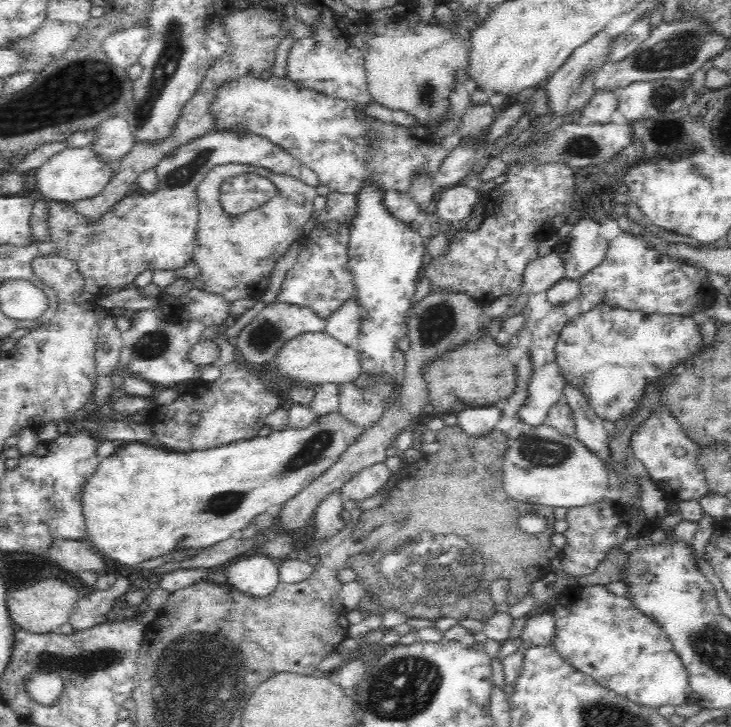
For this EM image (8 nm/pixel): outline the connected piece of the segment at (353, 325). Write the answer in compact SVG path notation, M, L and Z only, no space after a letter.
M355 294L350 300L346 300L345 306L340 308L328 321L325 322L324 334L335 338L344 346L356 348L357 336L360 328L360 313Z

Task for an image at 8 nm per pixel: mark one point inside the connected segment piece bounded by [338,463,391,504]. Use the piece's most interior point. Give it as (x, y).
(366, 482)

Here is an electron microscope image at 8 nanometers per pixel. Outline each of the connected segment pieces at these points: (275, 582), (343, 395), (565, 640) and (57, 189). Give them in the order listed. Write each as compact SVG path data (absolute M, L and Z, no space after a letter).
M246 555L223 570L230 585L254 598L270 596L281 583L278 563L265 556Z
M352 383L339 386L339 413L356 428L368 430L378 424L388 404L382 395L376 395L370 389L358 389Z
M594 585L594 590L590 588L590 594L592 594L592 598L588 600L586 596L582 596L582 598L576 598L576 600L568 600L558 602L551 611L556 617L556 636L554 638L554 642L552 645L554 648L574 667L578 669L580 672L584 674L588 674L592 676L592 678L600 684L600 686L615 692L618 696L624 697L626 700L632 701L634 704L638 704L644 708L652 708L657 709L660 706L682 706L682 704L689 704L692 702L691 690L690 690L690 675L688 675L688 669L684 667L684 663L678 657L678 653L676 653L676 649L674 649L674 643L672 643L672 639L668 637L668 634L664 632L664 629L660 627L652 617L645 615L644 612L640 611L636 604L632 603L632 600L628 598L628 596L619 596L615 593L612 593L606 586L604 585Z
M91 147L64 148L34 169L35 189L33 195L52 202L75 204L100 194L113 175L114 167L102 162Z

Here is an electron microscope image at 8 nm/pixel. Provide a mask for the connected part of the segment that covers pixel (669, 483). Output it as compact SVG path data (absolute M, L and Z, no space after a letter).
M660 406L654 416L648 417L634 430L630 446L647 472L646 476L656 483L668 502L699 502L706 496L706 481L703 472L696 466L696 457L701 449L685 435L665 406Z

